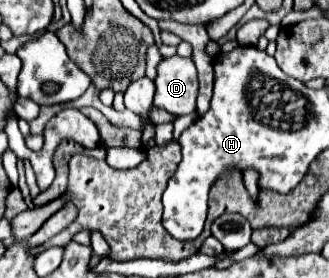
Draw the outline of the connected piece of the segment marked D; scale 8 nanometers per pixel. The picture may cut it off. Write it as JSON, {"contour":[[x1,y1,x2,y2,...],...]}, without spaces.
{"contour":[[163,58,157,66,153,106,163,108,175,116,191,114,197,108,197,86,197,70,191,58]]}

